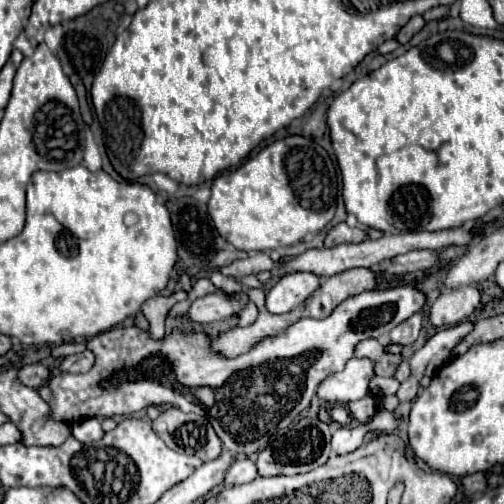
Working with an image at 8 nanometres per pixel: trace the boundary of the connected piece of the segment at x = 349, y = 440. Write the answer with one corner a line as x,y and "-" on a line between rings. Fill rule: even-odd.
354,425
354,427
340,427
332,435
332,451
336,455
346,455
356,451
362,445
362,437
366,433
364,425

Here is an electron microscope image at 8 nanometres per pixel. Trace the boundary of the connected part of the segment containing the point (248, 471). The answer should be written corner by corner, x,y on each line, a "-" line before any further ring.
236,459
232,463
232,467
228,469
226,477
224,477
224,485
230,487
230,485
240,485
240,483
248,483
252,479
258,477
258,471
256,471
256,465
250,461
250,459

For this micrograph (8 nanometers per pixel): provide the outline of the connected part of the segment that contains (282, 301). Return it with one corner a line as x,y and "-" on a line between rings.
290,273
282,277
266,295
266,309
272,315
282,315
304,303
320,285
320,277
314,273

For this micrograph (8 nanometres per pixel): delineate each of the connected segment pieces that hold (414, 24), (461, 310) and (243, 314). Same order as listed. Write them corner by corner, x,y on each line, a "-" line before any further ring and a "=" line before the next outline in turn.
414,15
414,17
412,17
412,19
410,19
410,21
408,21
400,31
398,31
396,41
402,43
402,45
408,43
408,41
410,41
410,39
412,39
412,37
414,37
422,27
424,27
424,23
426,23
426,21
422,19
422,15
=
474,285
442,291
430,307
430,323
434,327
452,327
468,319
480,307
480,291
=
250,301
250,303
238,313
238,323
236,323
236,327
246,327
246,325
254,323
256,317
258,317
258,309
256,309
256,305

